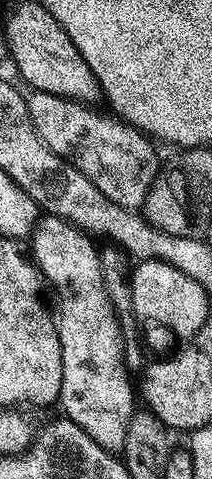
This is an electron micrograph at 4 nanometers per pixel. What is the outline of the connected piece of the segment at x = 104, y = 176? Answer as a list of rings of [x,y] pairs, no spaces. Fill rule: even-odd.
[[[30,90],[27,95],[27,113],[31,113],[31,125],[35,125],[41,140],[55,154],[79,169],[79,173],[83,173],[83,177],[87,177],[87,181],[91,181],[91,185],[103,193],[103,197],[111,197],[115,205],[123,205],[129,211],[144,208],[145,198],[159,170],[157,151],[149,144],[150,136],[137,130],[132,123],[126,123],[112,114],[100,115],[89,107],[92,106],[75,99],[64,99],[50,91]]]

